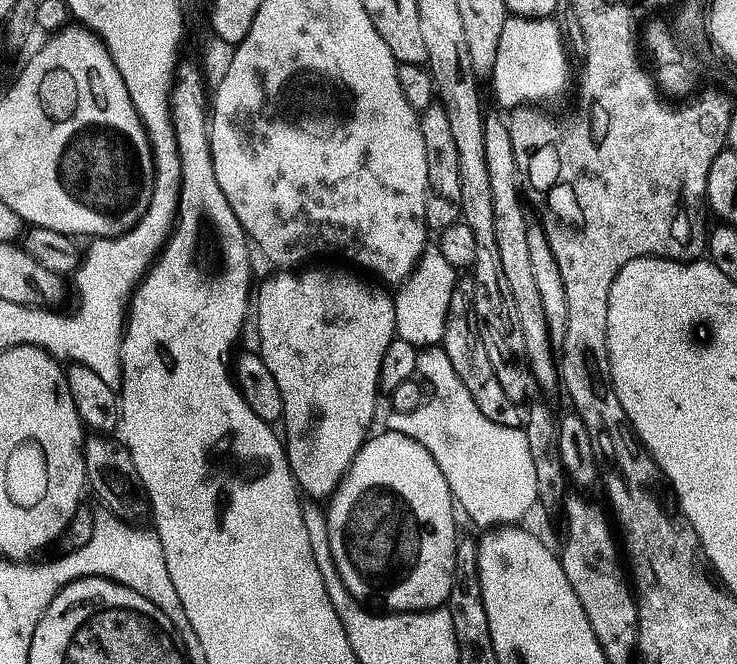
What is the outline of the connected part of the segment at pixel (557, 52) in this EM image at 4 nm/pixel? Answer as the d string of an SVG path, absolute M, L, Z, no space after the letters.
M510 18L502 30L502 42L498 42L498 58L494 66L491 83L496 84L496 96L507 110L528 106L540 106L543 100L556 100L570 86L570 52L566 47L566 36L556 25L555 19L526 20Z

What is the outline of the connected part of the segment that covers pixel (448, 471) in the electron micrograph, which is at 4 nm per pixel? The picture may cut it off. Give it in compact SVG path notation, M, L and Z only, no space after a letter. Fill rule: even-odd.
M428 346L428 349L423 349L420 352L420 357L418 358L418 376L419 379L424 379L426 383L432 387L432 392L436 395L436 400L432 400L429 404L424 404L421 408L416 408L413 412L408 412L404 416L404 424L395 425L394 430L399 436L409 436L414 442L418 442L425 448L425 450L430 453L434 458L434 462L438 462L438 466L442 470L442 474L446 478L446 482L450 486L452 491L453 501L462 509L472 520L477 520L482 527L488 528L484 530L492 530L497 526L512 526L517 522L524 522L528 515L532 512L532 506L537 503L538 496L538 477L537 471L534 468L534 457L531 454L530 442L527 440L527 434L521 429L508 429L506 426L498 425L496 422L490 421L486 418L482 411L478 410L477 406L470 398L470 393L466 390L466 386L462 384L462 379L459 378L457 371L454 370L453 363L450 362L450 358L447 357L447 352L442 346Z

